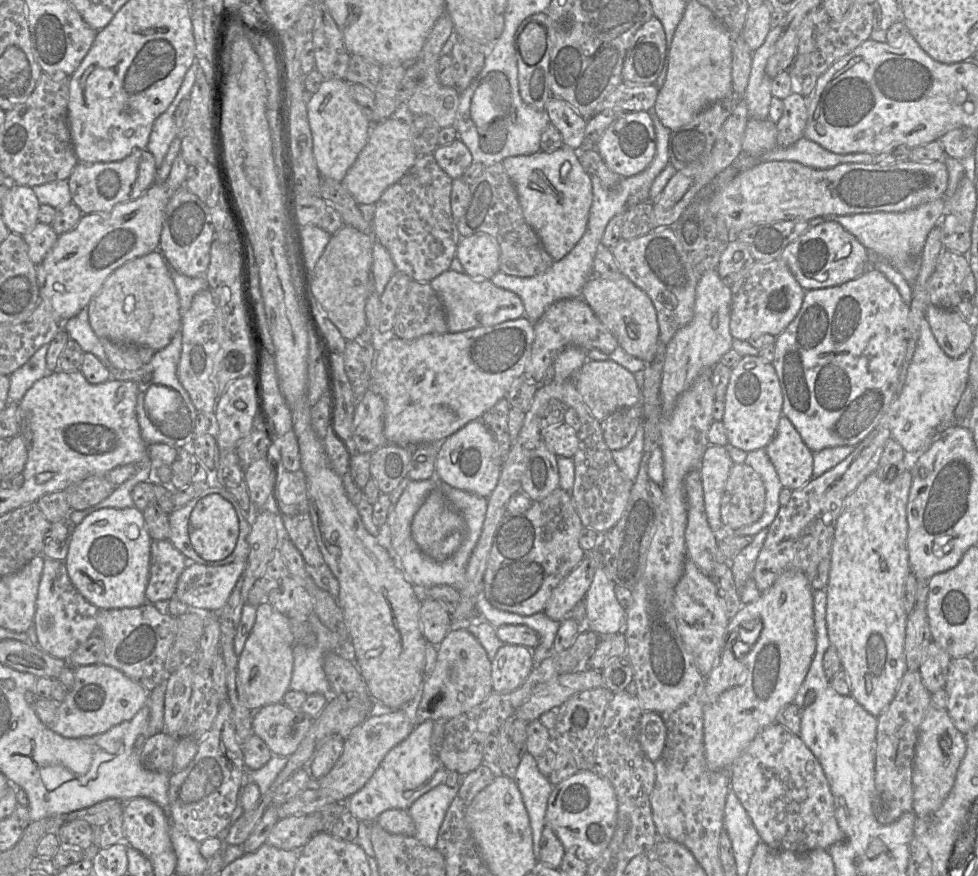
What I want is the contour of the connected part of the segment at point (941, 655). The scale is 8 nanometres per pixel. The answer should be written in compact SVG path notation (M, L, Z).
M934 641L929 644L919 672L930 694L944 688L951 660L949 654Z

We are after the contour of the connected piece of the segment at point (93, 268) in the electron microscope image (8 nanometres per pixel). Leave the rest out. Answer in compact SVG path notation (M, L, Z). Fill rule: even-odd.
M179 154L164 182L155 182L139 198L115 205L111 211L83 214L78 223L68 232L59 235L57 242L37 266L37 283L40 299L47 299L62 321L76 316L87 308L91 299L101 289L107 277L128 261L159 250L164 213L172 195L184 186L188 165Z

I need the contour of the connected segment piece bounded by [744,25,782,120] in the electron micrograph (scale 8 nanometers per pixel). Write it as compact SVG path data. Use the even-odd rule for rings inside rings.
M782 25L771 27L764 43L752 53L751 72L744 95L749 118L758 120L769 118L772 79L767 76L765 67L769 57L774 53L781 32Z

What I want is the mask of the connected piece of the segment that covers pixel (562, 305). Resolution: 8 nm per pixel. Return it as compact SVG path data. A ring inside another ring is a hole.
M582 298L561 299L552 303L534 322L534 341L531 354L524 370L524 378L539 384L556 356L566 347L576 346L590 351L613 352L618 346L615 336L602 324L591 307Z

